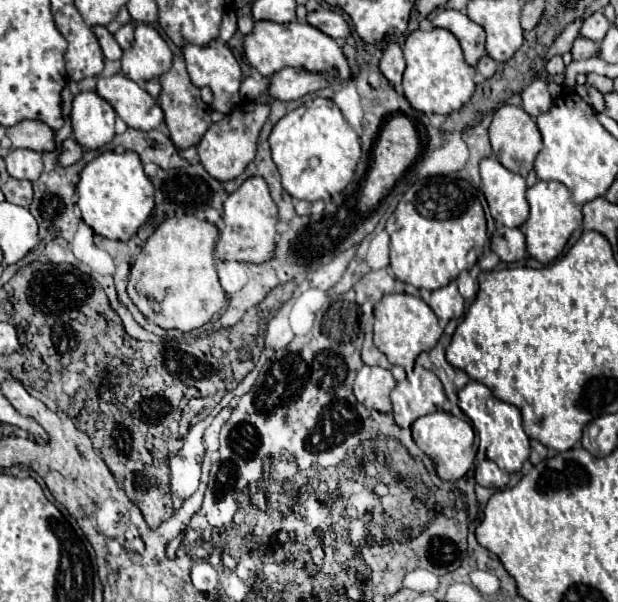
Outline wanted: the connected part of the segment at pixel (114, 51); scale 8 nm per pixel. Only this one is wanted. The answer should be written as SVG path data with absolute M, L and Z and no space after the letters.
M94 26L92 30L94 30L94 34L96 34L98 42L100 42L100 48L102 48L106 60L120 60L122 58L122 48L114 40L114 36L104 26Z

